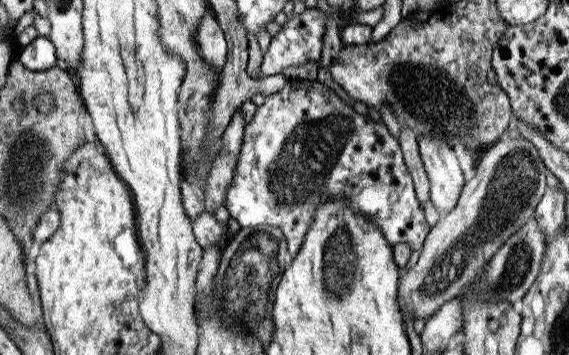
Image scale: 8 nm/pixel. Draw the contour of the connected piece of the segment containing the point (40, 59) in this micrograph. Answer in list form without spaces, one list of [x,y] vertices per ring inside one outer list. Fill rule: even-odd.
[[[38,35],[31,43],[20,48],[16,55],[16,61],[31,71],[45,71],[55,66],[57,59],[54,43],[44,35]]]

